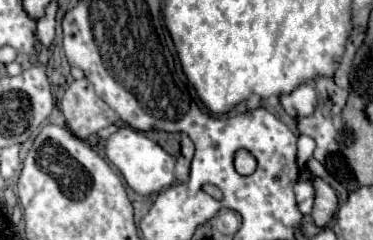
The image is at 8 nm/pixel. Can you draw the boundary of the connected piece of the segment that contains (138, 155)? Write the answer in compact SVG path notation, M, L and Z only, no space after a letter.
M123 127L119 129L117 133L113 133L109 139L107 139L107 147L105 147L105 153L107 153L107 159L121 171L113 168L111 169L121 177L121 182L127 181L127 185L139 193L139 195L151 195L151 193L159 193L167 187L173 185L175 181L175 159L163 151L155 141L147 139L145 133L141 131L135 131L131 127Z

